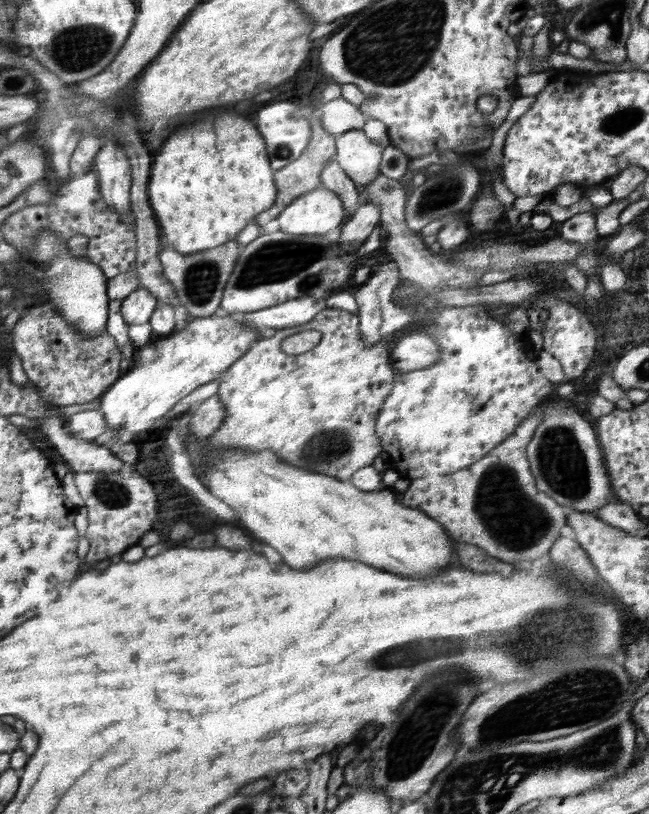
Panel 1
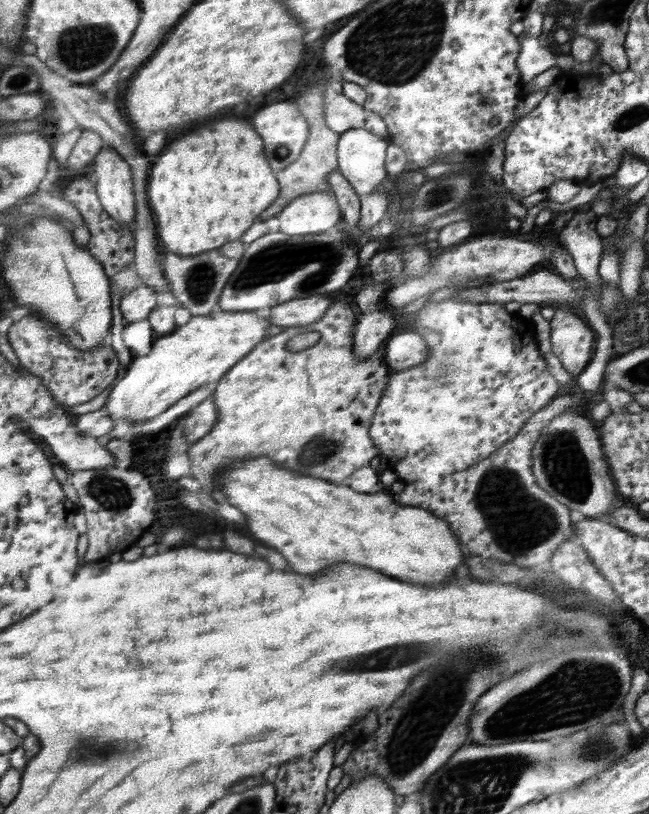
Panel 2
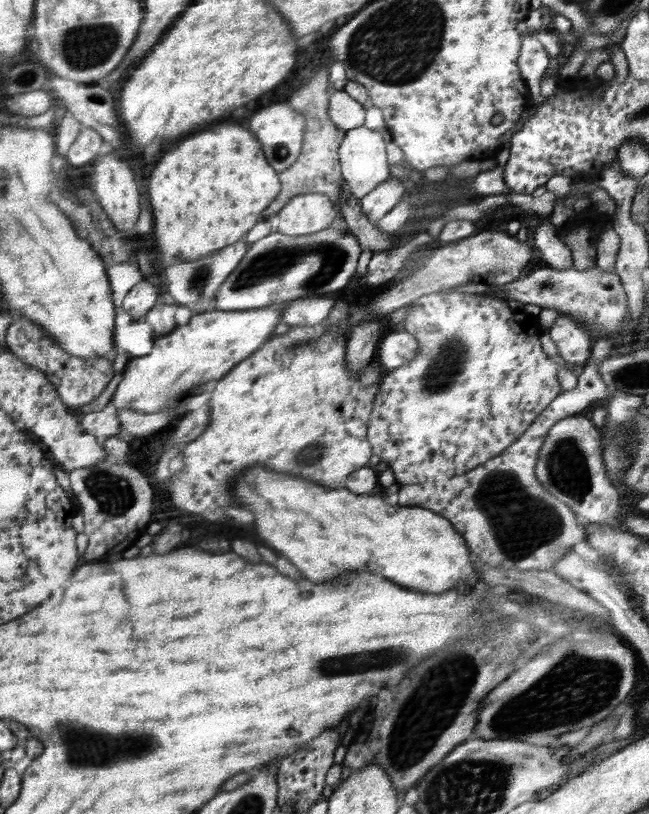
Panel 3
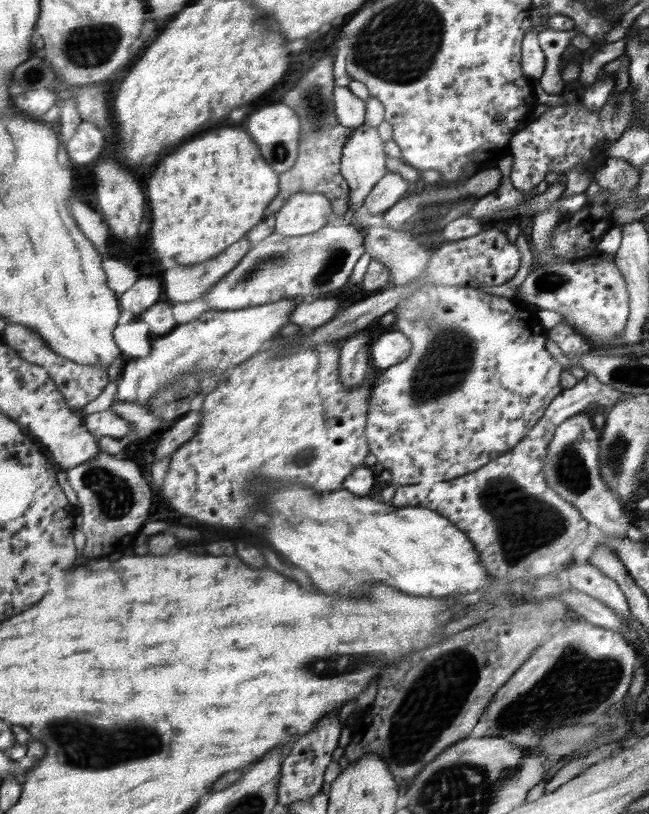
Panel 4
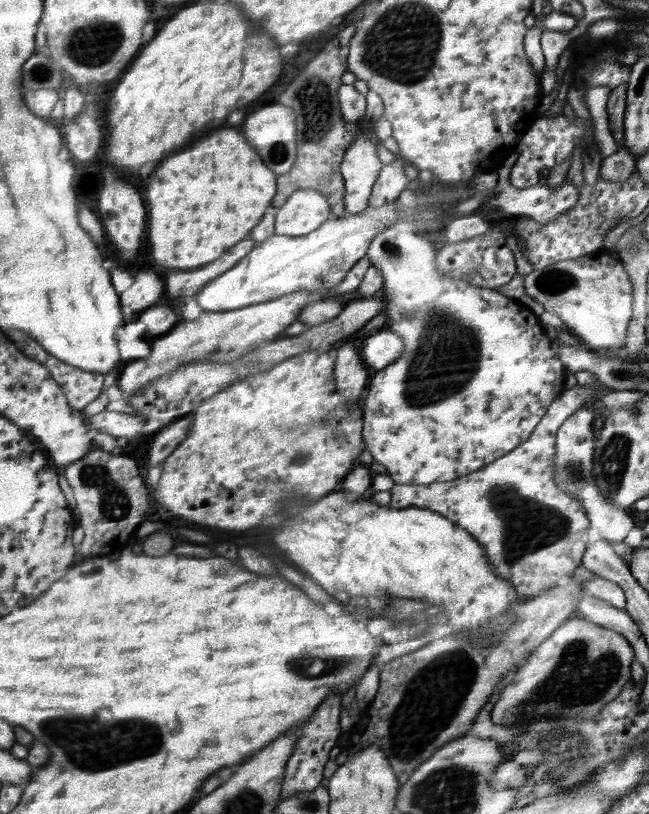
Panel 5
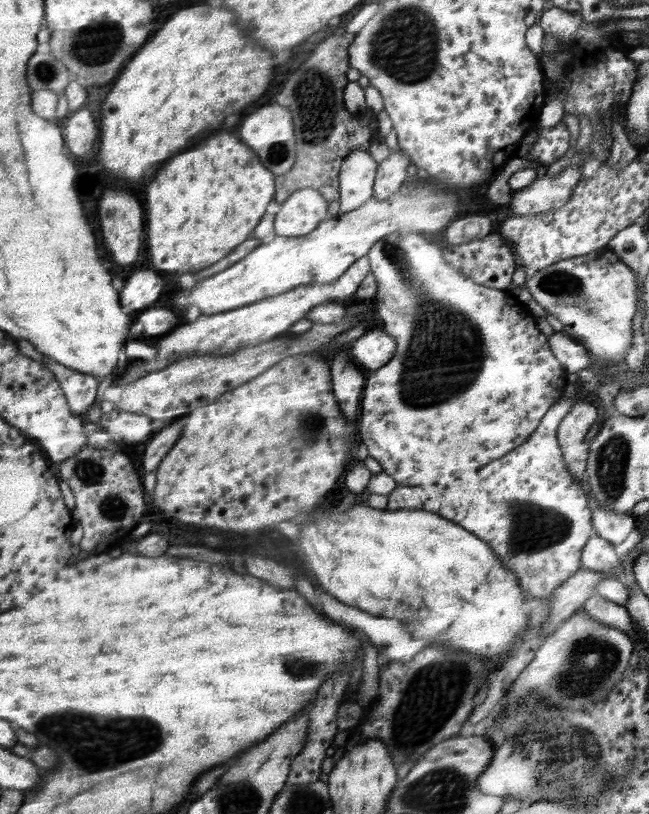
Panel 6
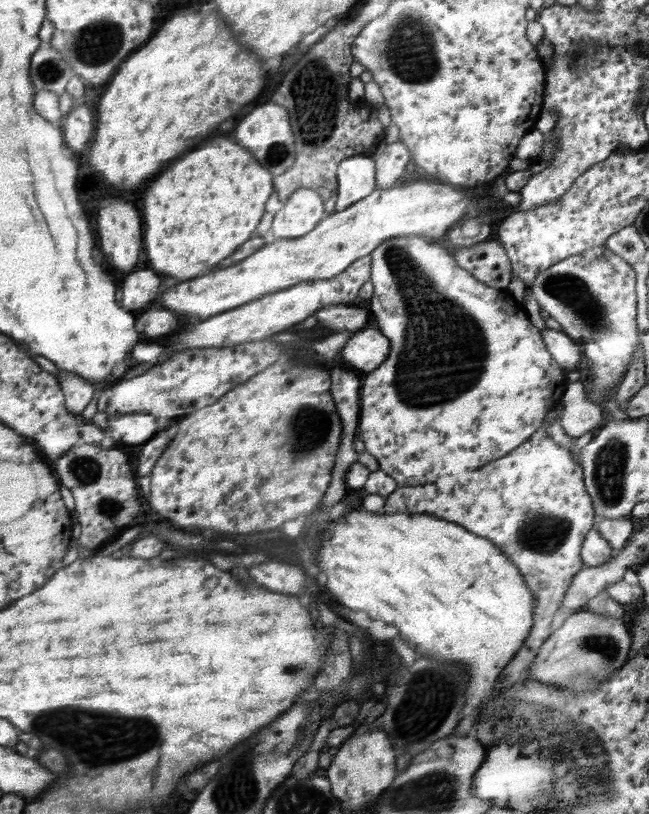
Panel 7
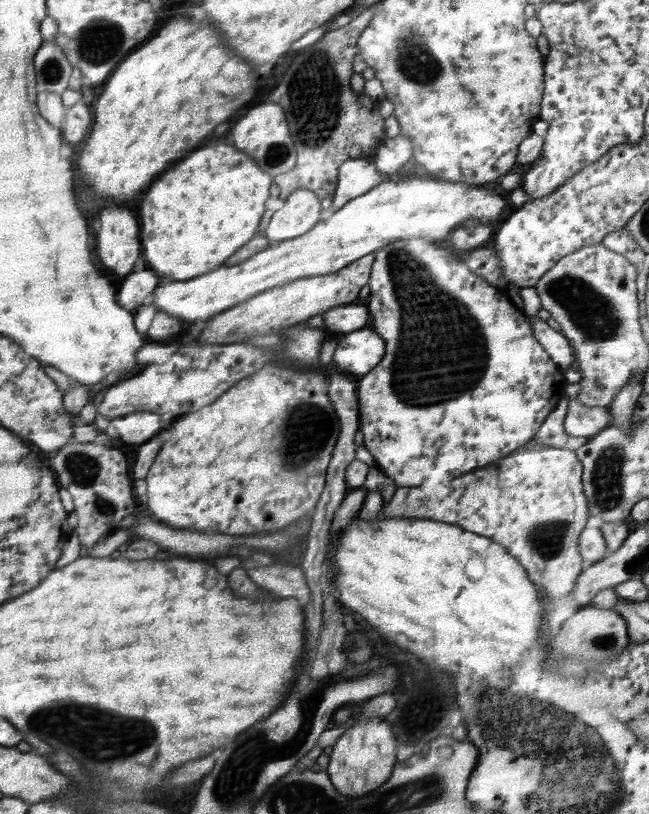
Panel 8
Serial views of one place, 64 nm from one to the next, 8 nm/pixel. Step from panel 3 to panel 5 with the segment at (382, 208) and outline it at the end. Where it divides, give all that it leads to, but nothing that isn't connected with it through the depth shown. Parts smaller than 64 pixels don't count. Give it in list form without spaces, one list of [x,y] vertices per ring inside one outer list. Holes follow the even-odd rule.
[[[397,156],[394,163],[383,165],[381,173],[374,183],[367,206],[378,208],[397,200],[400,192],[408,188],[408,177],[405,175],[406,160]]]

